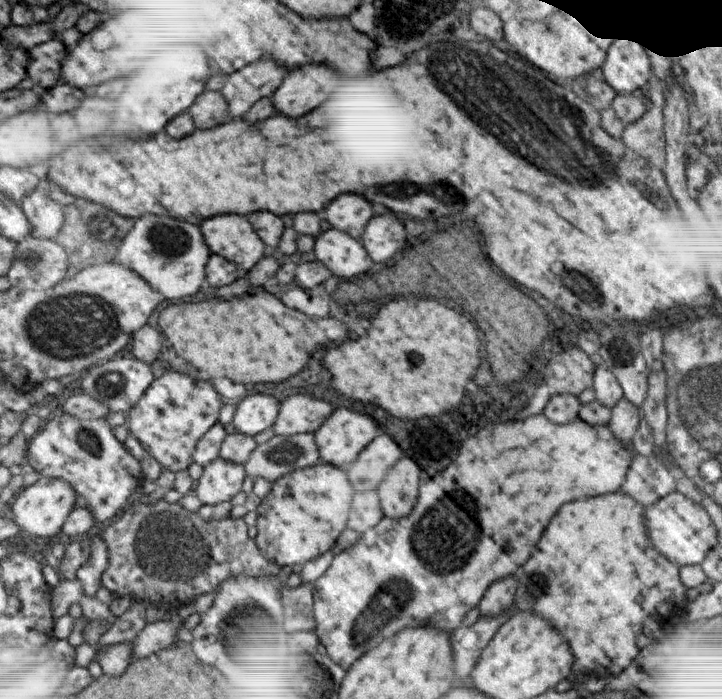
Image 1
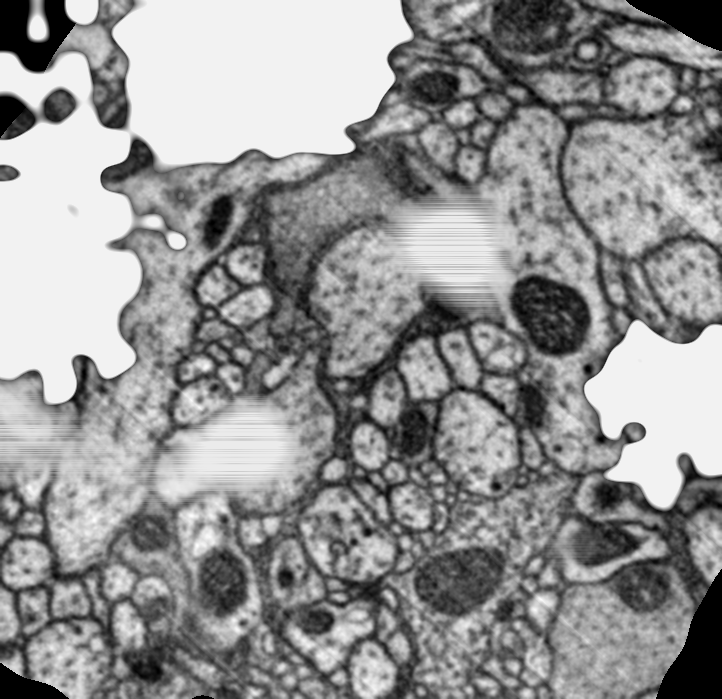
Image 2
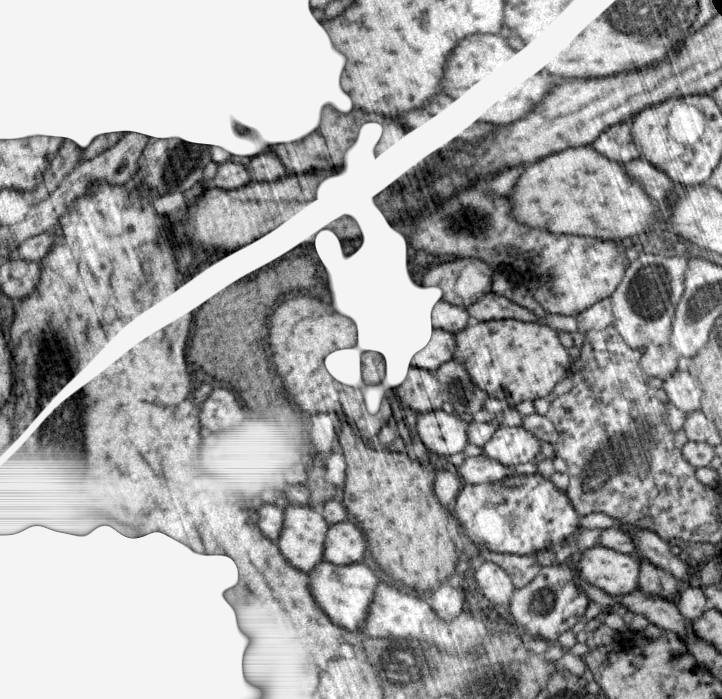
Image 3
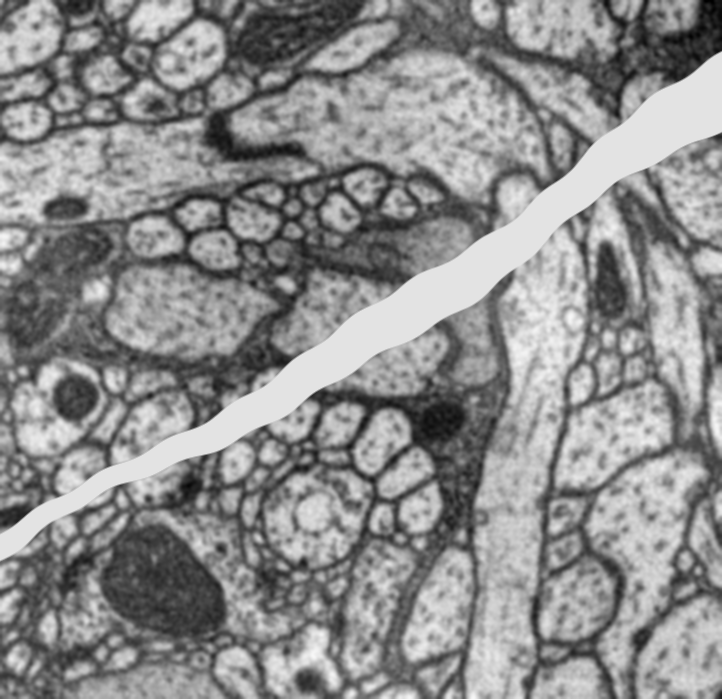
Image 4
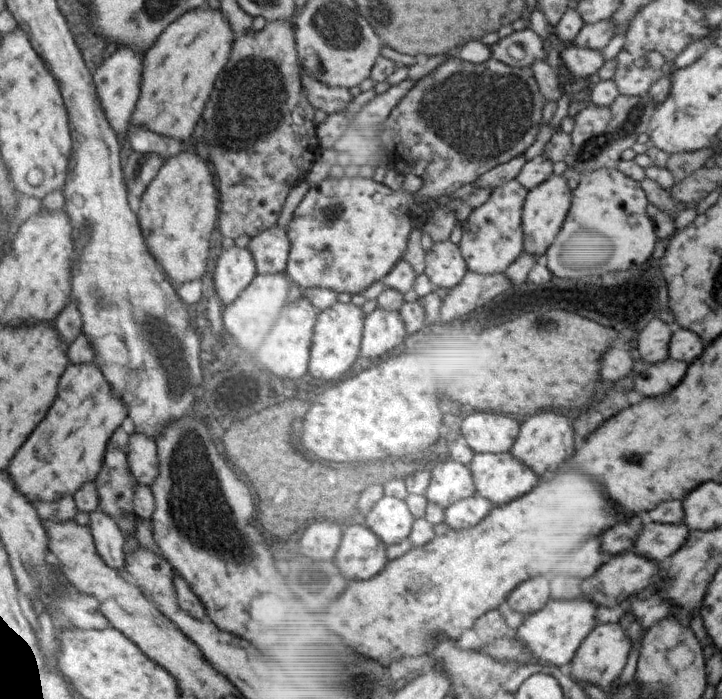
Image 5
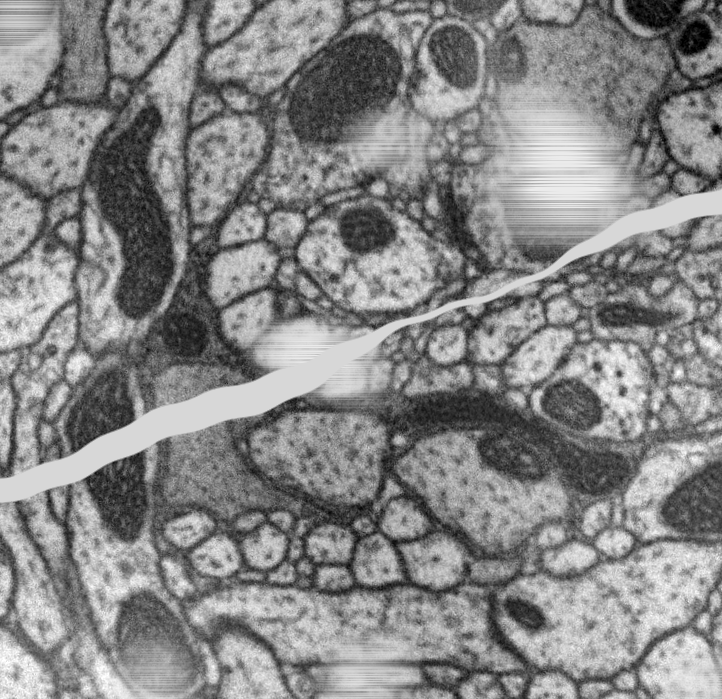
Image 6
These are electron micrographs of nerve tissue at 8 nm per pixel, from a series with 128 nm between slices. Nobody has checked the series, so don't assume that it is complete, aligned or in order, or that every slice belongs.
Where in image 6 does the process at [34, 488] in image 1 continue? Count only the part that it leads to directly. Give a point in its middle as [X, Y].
[534, 360]

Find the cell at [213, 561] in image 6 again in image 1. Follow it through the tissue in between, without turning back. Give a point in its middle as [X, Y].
[348, 214]

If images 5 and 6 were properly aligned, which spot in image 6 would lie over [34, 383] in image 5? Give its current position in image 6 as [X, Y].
[22, 228]

